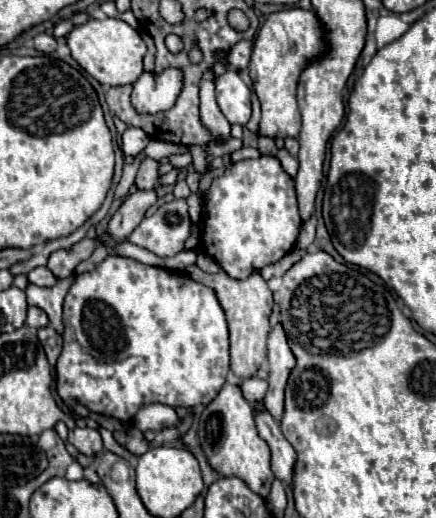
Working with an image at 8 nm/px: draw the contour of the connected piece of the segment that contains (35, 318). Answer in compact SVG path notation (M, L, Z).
M28 307L28 317L26 317L28 327L46 327L48 325L48 315L40 307Z

